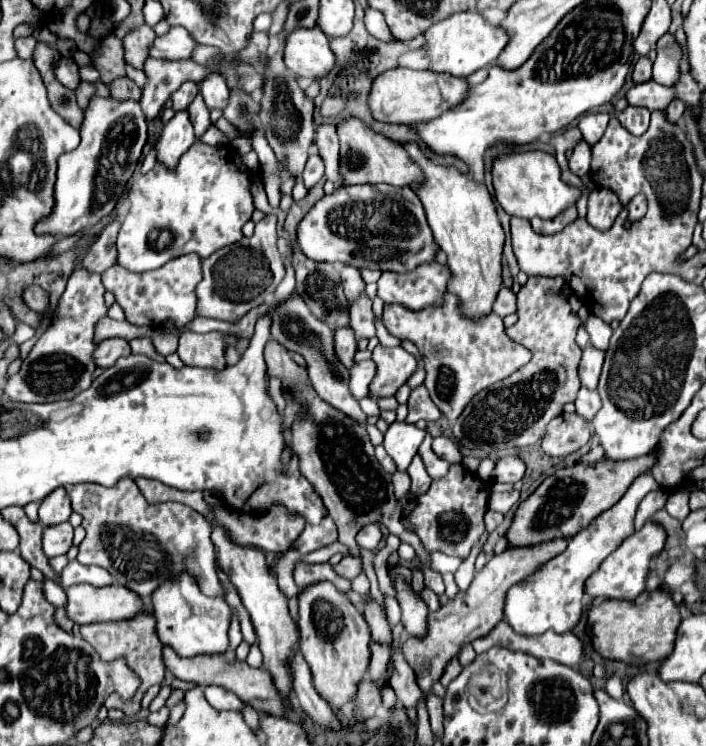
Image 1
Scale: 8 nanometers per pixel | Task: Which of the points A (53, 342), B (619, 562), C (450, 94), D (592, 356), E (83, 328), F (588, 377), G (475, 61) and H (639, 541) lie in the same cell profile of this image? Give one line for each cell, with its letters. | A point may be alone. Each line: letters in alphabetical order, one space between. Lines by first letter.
A E
B H
C
D F
G

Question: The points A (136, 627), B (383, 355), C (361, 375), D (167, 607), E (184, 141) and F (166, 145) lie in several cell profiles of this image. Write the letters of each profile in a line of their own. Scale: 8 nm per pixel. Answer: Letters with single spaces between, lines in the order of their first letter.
A
B
C
D
E F

